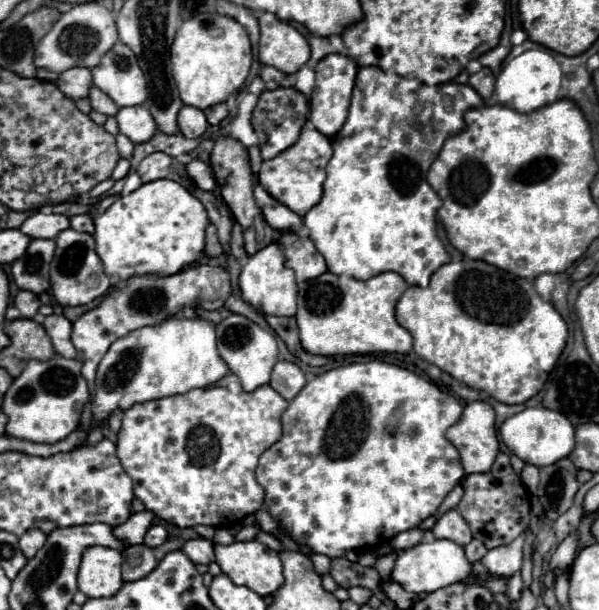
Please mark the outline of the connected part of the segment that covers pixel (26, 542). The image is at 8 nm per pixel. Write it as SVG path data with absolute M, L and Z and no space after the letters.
M30 529L30 531L26 531L26 533L20 537L20 549L22 549L22 553L30 559L30 557L34 557L36 551L44 545L44 541L46 541L46 535L44 535L42 531Z

